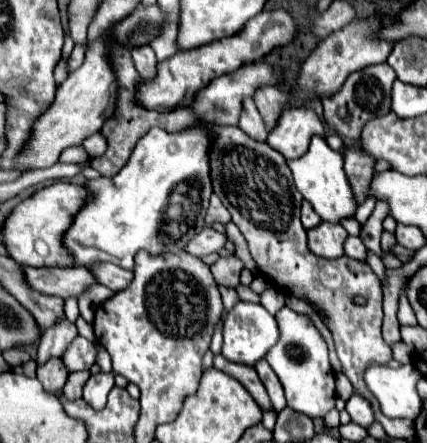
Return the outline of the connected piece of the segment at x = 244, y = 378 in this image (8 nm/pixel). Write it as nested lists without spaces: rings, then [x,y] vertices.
[[[217,355],[215,357],[215,369],[223,371],[223,373],[227,373],[231,377],[235,377],[251,393],[251,397],[257,401],[257,405],[263,411],[273,411],[269,395],[267,395],[263,383],[259,381],[259,375],[257,375],[257,371],[253,367],[249,367],[249,365],[237,365],[237,363],[227,361],[223,355]]]

